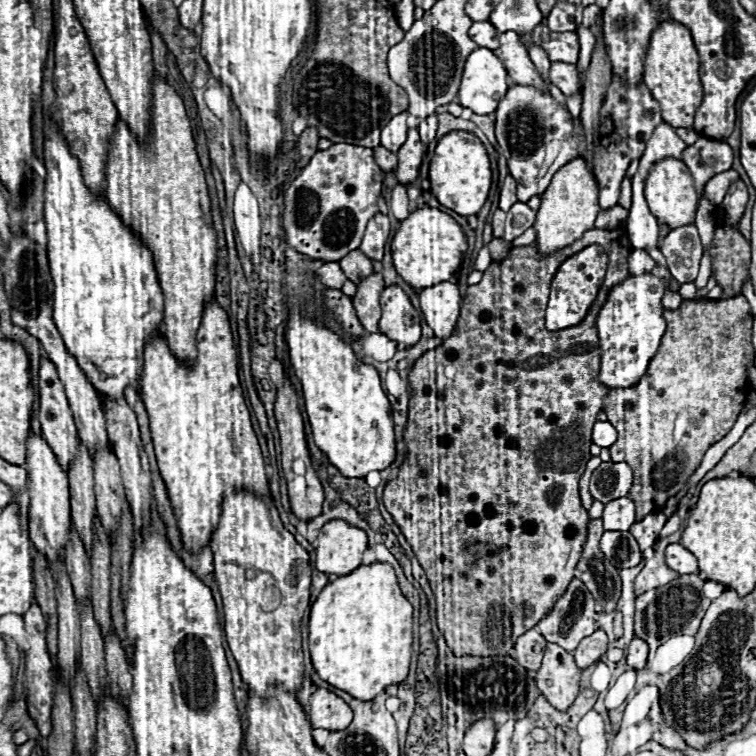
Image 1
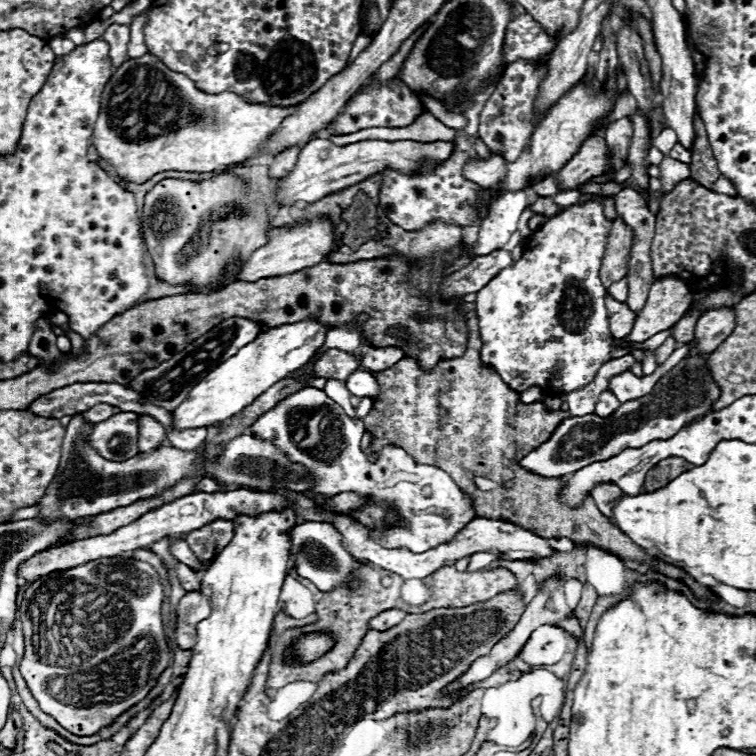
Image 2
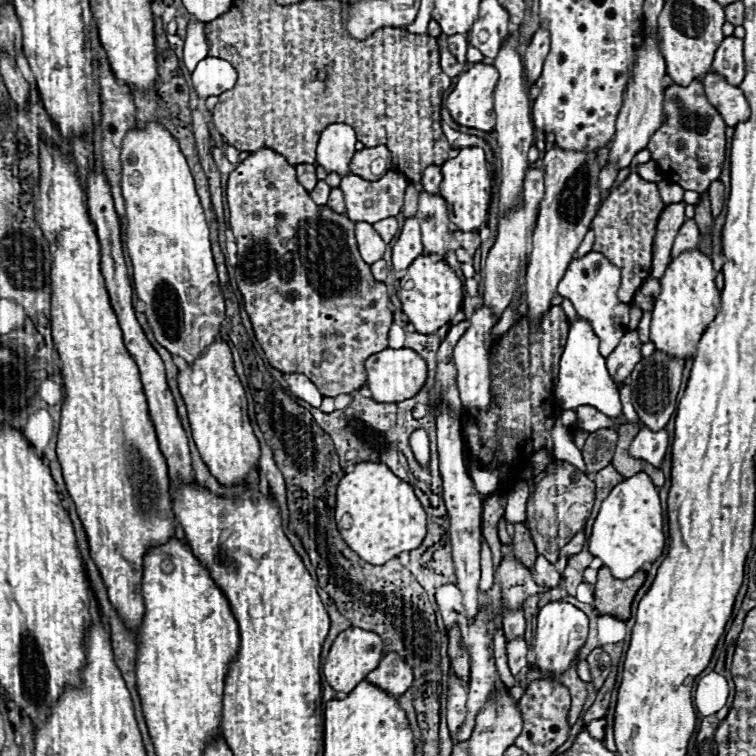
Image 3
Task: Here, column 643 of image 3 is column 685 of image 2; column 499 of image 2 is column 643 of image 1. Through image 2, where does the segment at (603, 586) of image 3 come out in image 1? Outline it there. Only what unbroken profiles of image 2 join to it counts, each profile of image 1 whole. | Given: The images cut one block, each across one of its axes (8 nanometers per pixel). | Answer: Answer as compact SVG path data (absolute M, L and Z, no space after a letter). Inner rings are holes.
M744 296L730 300L682 300L678 310L664 310L666 332L660 340L656 356L650 360L646 376L634 388L612 388L604 400L602 410L608 422L618 430L618 440L608 448L612 460L622 460L634 470L634 486L630 498L636 504L636 520L660 512L670 496L676 496L700 466L706 450L722 440L734 426L748 390L748 366L754 358L752 346L752 310Z

